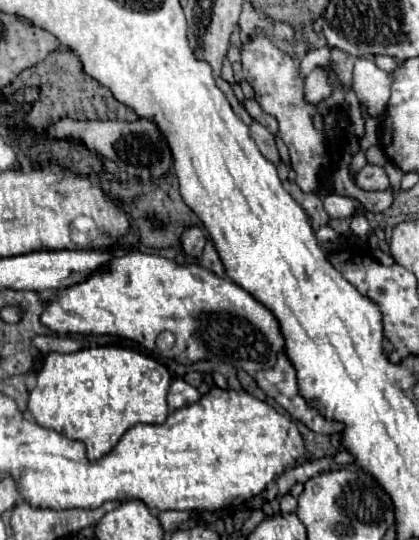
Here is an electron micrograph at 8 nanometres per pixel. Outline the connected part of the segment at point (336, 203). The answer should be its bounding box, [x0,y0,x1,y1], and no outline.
[324,194,356,218]

